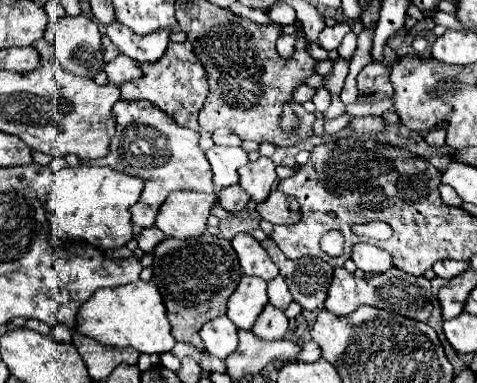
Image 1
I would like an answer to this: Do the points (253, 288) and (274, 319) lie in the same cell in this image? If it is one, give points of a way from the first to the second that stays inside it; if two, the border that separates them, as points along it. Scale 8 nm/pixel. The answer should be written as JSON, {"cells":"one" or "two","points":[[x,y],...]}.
{"cells":"two","points":[[250,330],[253,328],[255,321],[257,321],[257,319],[259,318],[261,311],[263,311],[263,309],[268,304]]}

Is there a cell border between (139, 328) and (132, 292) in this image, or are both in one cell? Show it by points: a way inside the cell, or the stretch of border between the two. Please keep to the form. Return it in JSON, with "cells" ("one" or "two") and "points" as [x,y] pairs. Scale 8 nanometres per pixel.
{"cells":"one","points":[[132,310]]}

